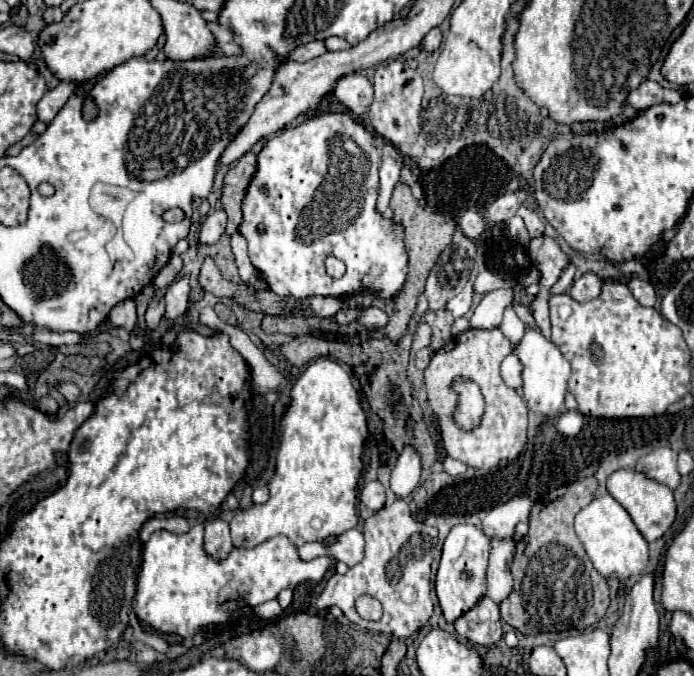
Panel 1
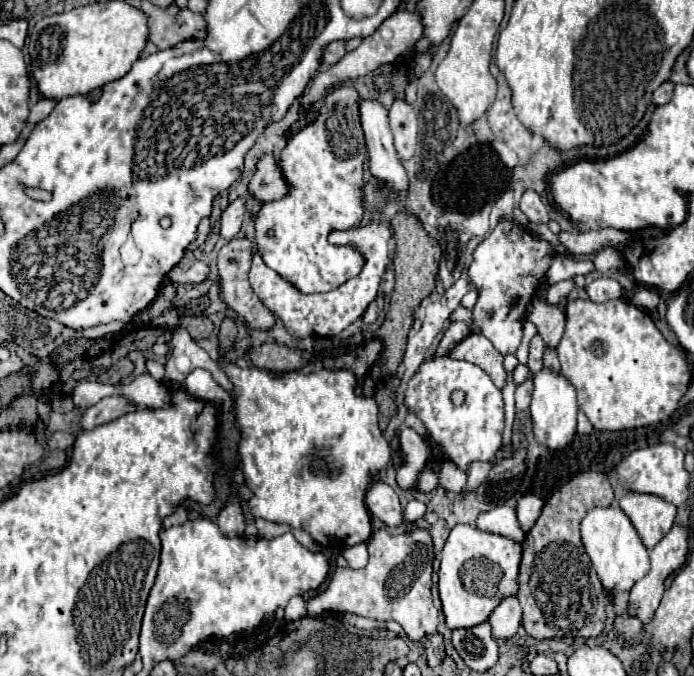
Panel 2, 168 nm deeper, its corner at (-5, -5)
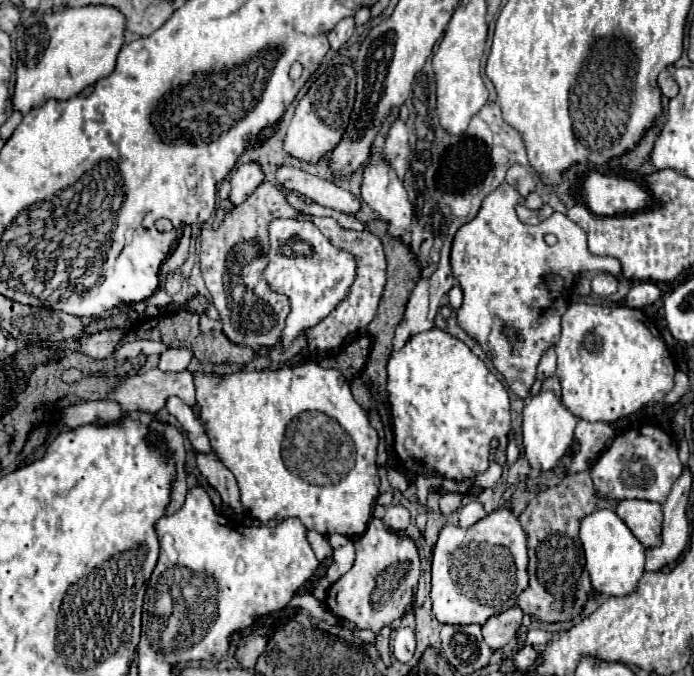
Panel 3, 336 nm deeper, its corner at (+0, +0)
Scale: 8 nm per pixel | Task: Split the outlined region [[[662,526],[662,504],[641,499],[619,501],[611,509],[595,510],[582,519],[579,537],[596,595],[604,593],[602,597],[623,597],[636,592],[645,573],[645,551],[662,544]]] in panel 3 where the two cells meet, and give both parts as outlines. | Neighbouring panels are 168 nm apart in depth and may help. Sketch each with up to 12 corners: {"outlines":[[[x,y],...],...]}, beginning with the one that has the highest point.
{"outlines":[[[625,499],[614,510],[647,550],[662,544],[661,503]],[[614,507],[584,517],[579,537],[596,595],[636,592],[647,549]]]}

